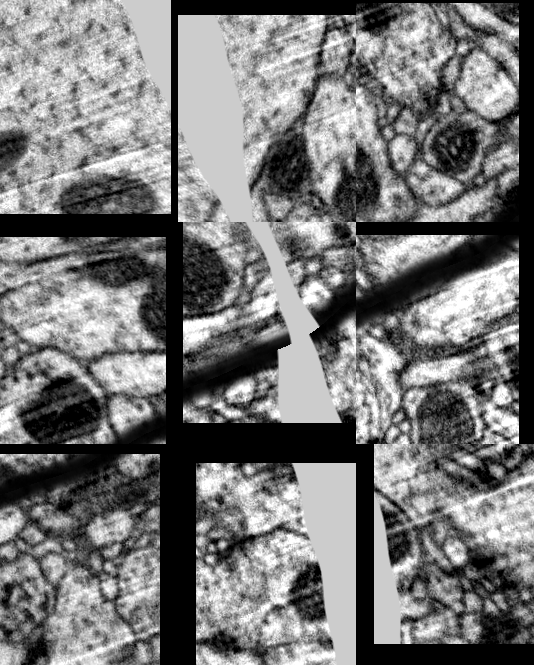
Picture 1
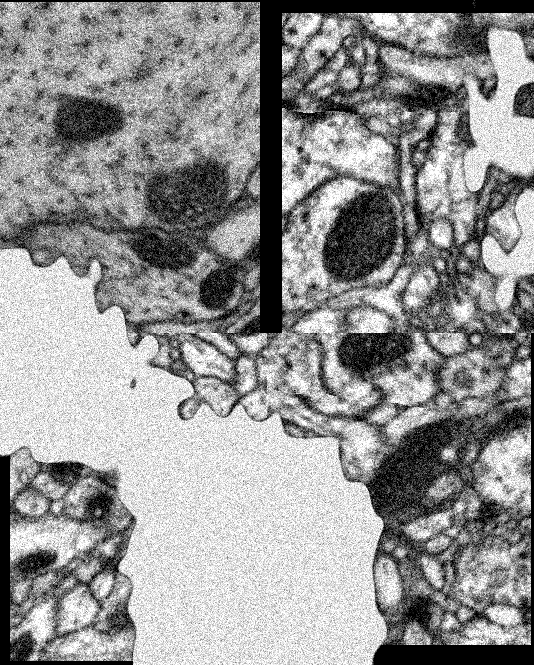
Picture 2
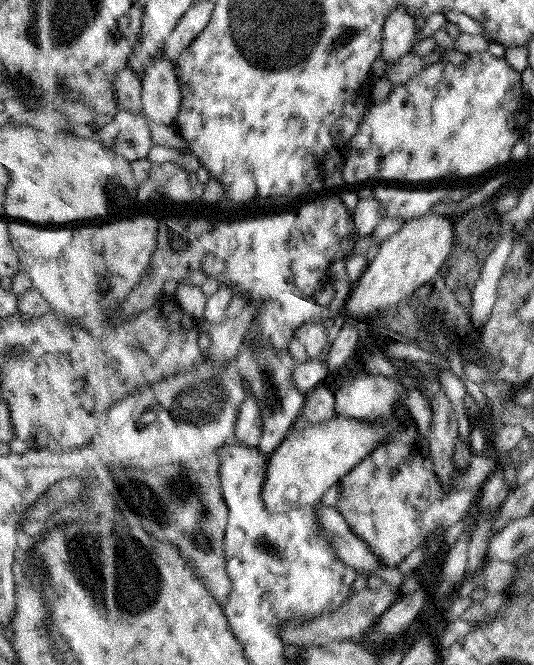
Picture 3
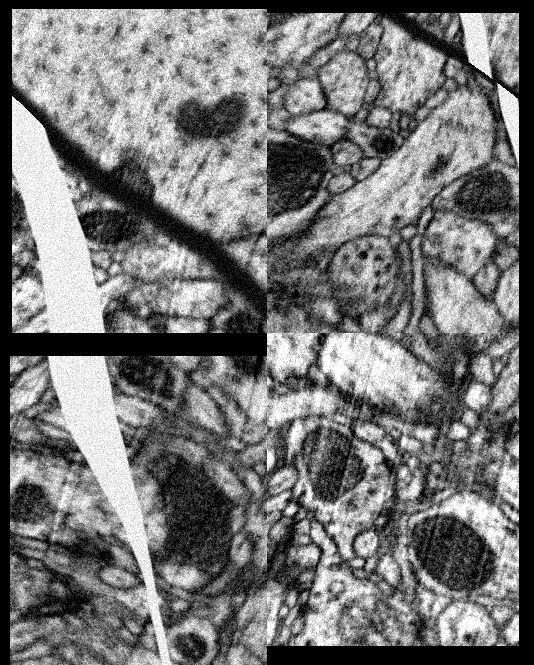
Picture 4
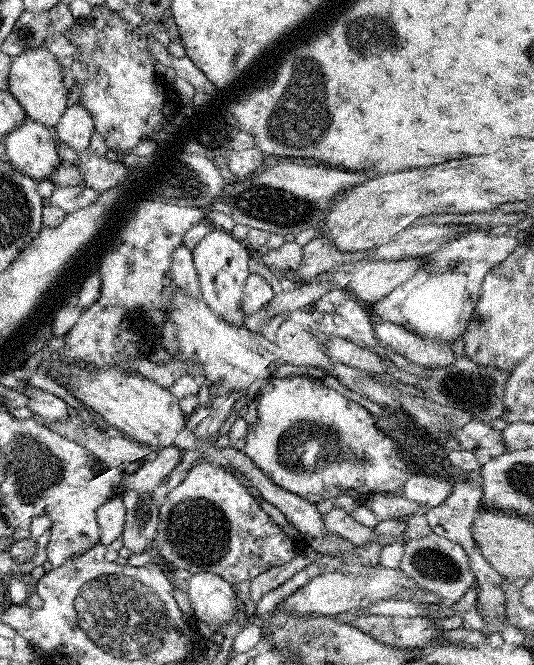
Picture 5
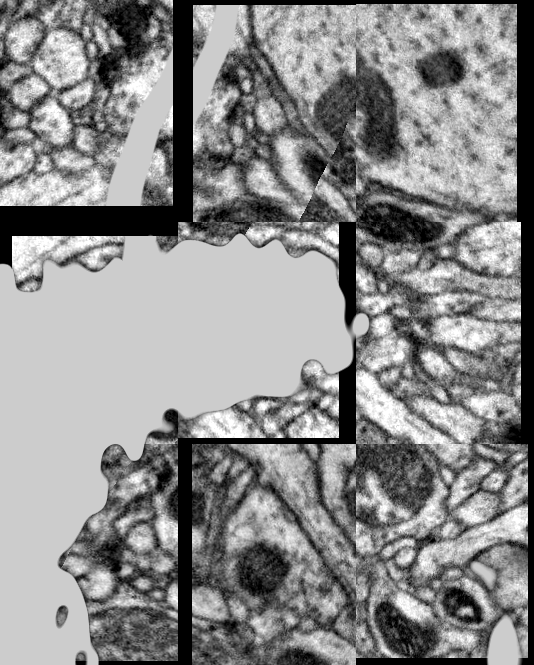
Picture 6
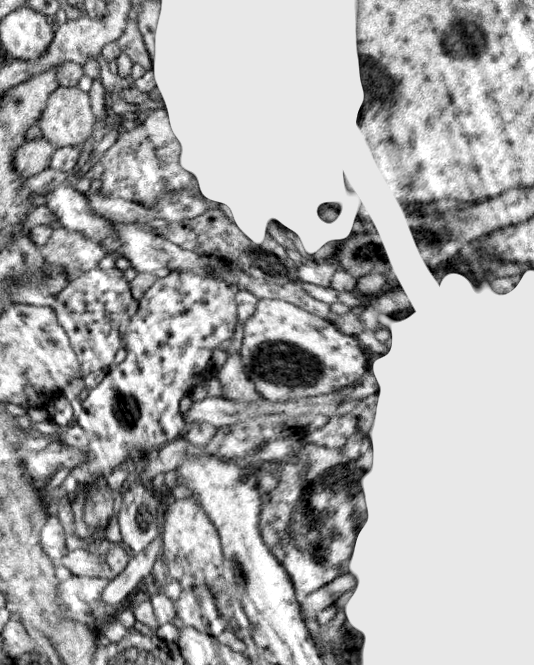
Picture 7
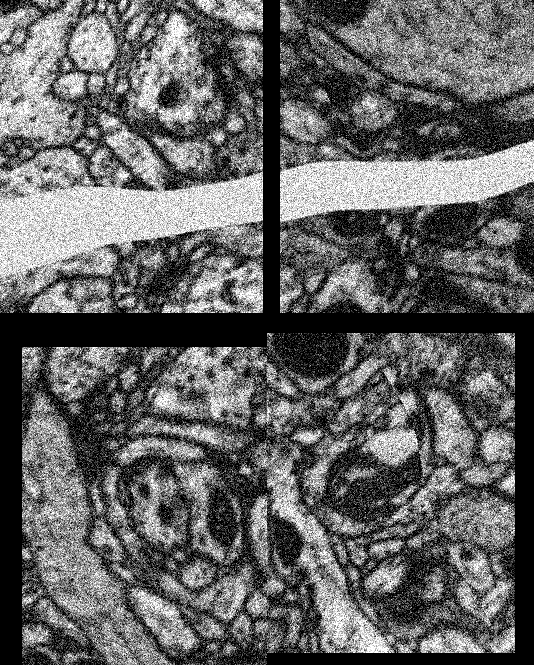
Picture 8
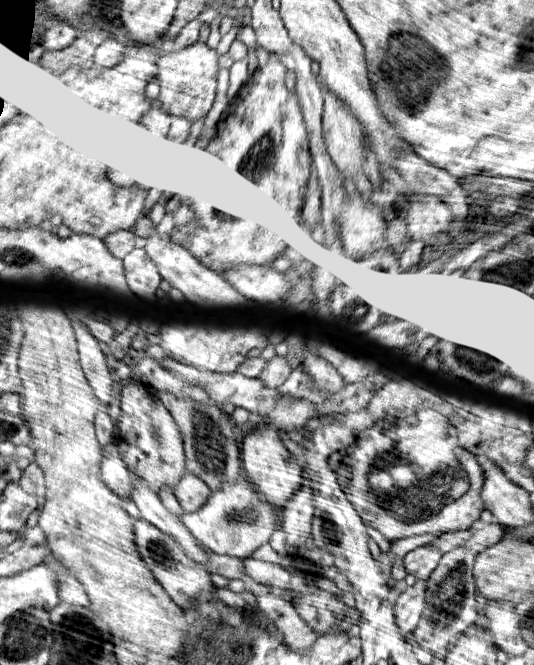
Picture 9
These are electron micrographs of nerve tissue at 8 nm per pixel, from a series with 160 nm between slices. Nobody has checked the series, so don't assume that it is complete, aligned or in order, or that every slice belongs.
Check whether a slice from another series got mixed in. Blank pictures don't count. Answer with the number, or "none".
3

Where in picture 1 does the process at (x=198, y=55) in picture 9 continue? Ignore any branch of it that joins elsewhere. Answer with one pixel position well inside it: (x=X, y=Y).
(x=485, y=87)

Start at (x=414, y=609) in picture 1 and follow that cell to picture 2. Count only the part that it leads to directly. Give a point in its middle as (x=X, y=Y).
(x=321, y=327)

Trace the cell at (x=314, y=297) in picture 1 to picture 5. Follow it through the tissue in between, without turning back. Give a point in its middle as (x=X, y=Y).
(x=223, y=263)

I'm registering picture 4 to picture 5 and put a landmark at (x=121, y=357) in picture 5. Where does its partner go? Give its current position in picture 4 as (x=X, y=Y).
(x=413, y=348)

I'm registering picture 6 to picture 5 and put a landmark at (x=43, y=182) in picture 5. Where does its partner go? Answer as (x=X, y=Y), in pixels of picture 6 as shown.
(x=40, y=135)

